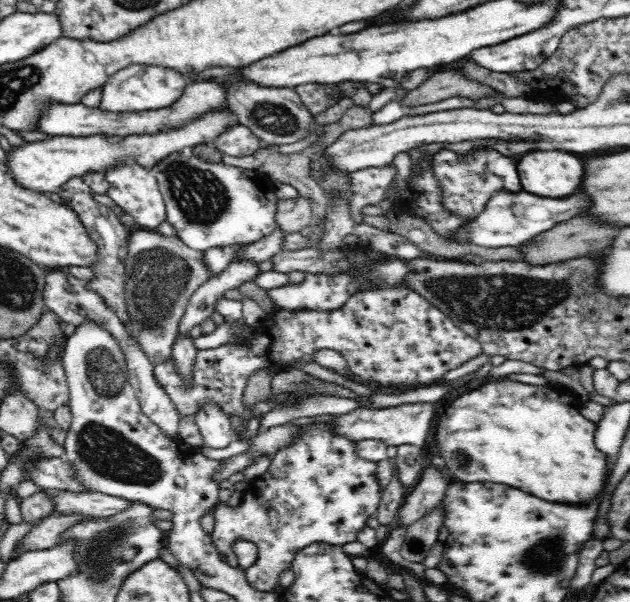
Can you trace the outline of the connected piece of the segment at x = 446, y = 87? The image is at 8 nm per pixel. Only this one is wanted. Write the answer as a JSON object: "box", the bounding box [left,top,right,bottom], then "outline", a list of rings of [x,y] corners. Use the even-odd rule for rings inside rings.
{"box":[396,68,494,110],"outline":[[[451,68],[450,71],[448,69],[437,71],[433,76],[426,78],[417,88],[406,91],[406,95],[400,96],[396,101],[408,110],[409,108],[417,108],[417,106],[425,106],[425,104],[433,104],[433,102],[441,102],[441,100],[447,100],[451,96],[467,96],[473,100],[479,100],[484,93],[486,94],[489,91],[494,90],[478,83],[467,81],[463,76],[462,70]]]}

